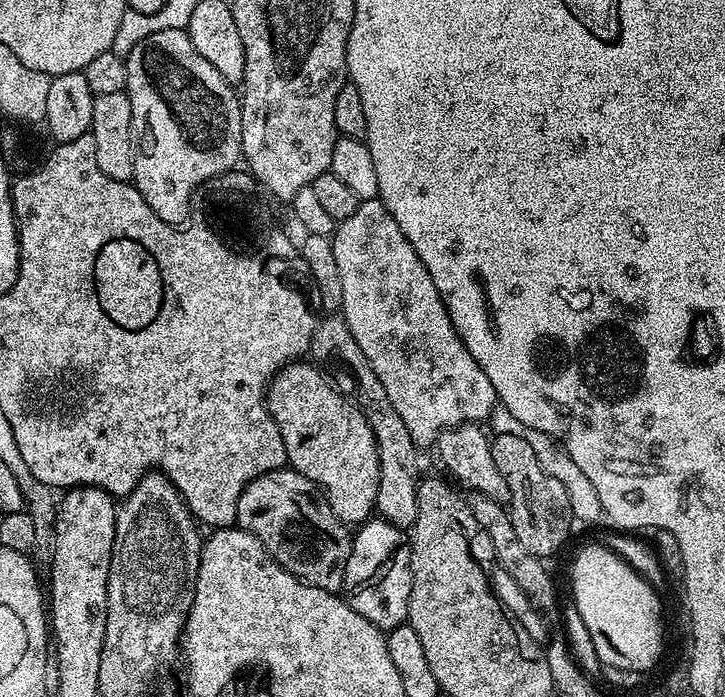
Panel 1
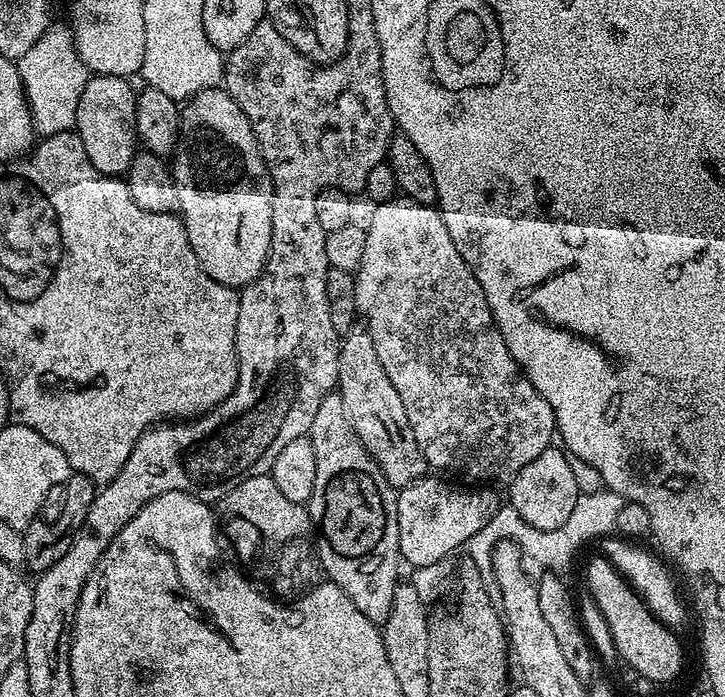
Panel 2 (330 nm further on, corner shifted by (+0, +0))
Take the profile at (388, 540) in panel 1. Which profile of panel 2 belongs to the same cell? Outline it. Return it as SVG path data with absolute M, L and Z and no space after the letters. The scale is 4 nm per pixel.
M429 474L396 493L398 498L398 542L400 543L400 559L405 565L412 564L413 569L430 568L439 565L439 560L444 560L455 548L463 549L490 518L494 518L498 507L496 496L488 486L468 486L472 488L459 488L456 484L447 484L447 479L436 474Z

